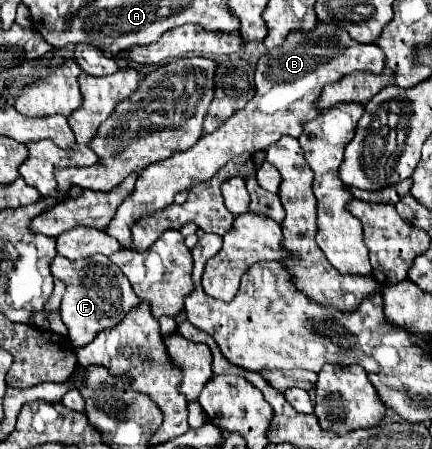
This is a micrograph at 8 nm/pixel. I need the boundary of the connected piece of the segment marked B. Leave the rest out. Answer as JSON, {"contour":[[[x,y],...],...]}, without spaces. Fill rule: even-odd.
{"contour":[[[319,23],[313,31],[295,31],[279,49],[267,51],[259,59],[255,69],[255,95],[245,109],[231,115],[215,133],[203,135],[189,151],[179,151],[165,161],[153,163],[153,167],[145,167],[137,177],[133,193],[119,205],[111,225],[105,227],[105,233],[115,237],[123,249],[131,249],[131,225],[137,219],[169,207],[177,193],[209,181],[233,157],[265,151],[283,135],[299,137],[303,133],[303,125],[321,115],[319,97],[325,85],[337,83],[355,71],[379,75],[383,69],[385,55],[381,47],[353,41],[345,31],[341,31],[341,27]]]}

